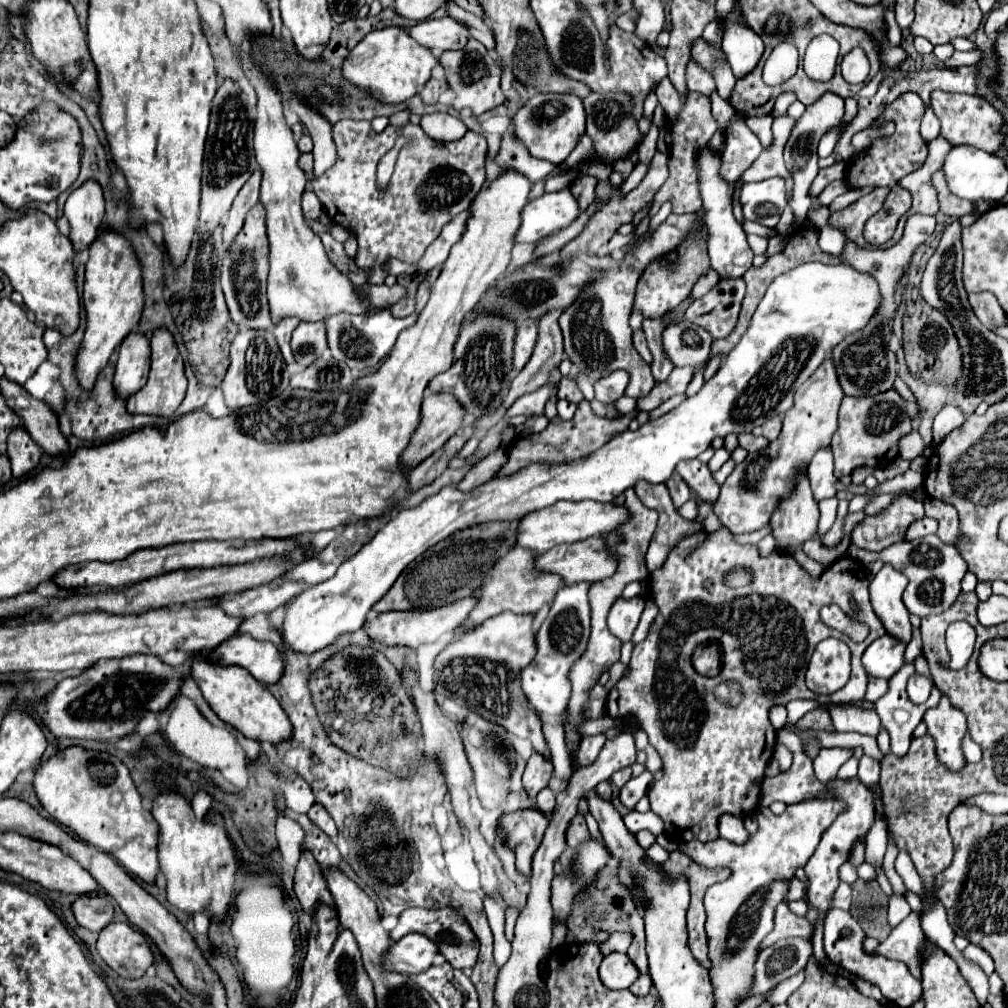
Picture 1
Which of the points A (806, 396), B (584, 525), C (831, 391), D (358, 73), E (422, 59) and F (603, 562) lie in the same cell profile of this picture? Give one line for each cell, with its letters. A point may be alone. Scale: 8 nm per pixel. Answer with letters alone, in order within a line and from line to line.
A C
B
D E
F

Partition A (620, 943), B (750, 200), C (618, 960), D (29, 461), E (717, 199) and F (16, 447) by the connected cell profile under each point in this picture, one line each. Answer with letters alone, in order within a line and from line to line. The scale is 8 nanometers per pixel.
A
B
C
D F
E

